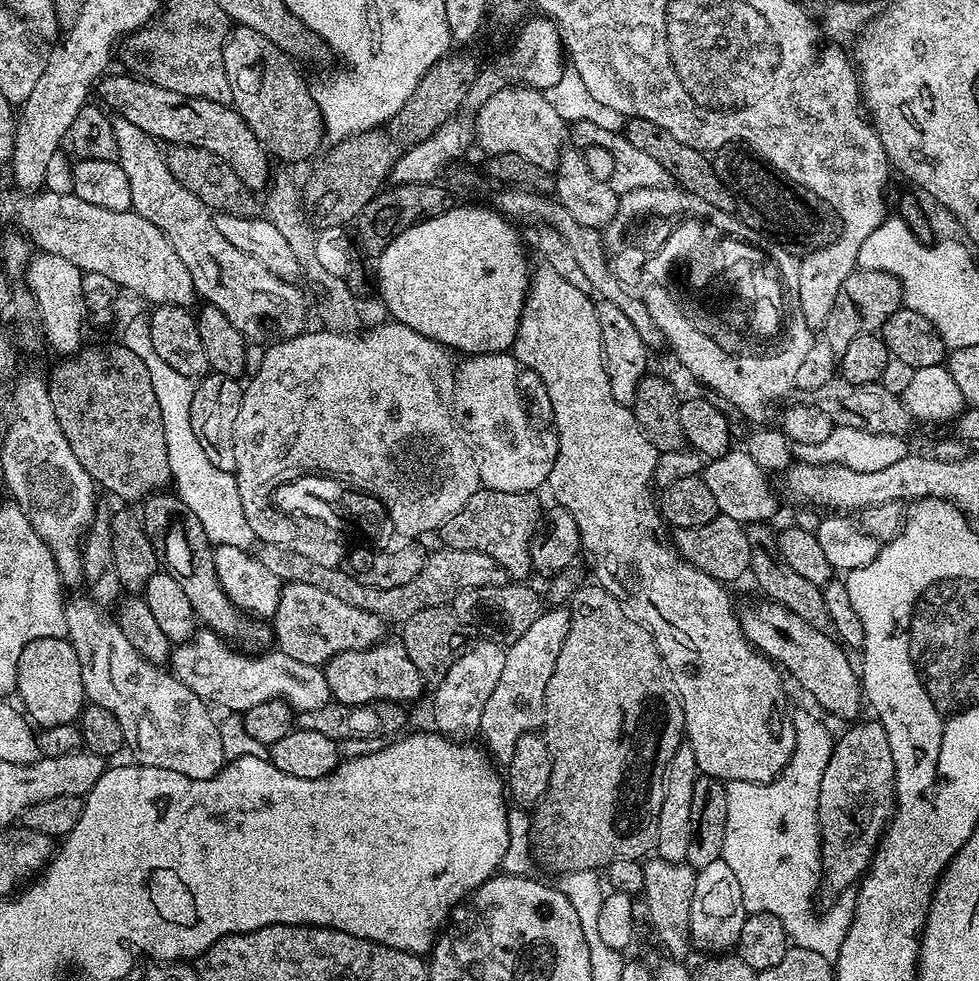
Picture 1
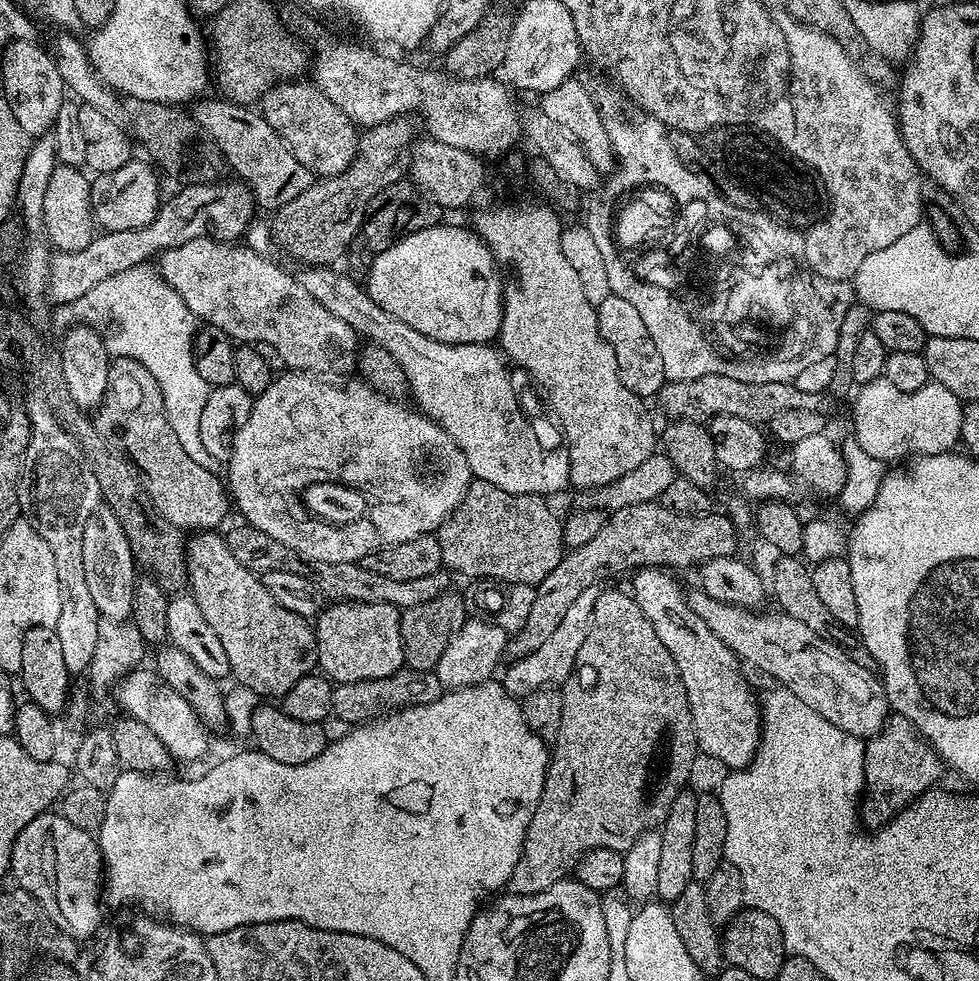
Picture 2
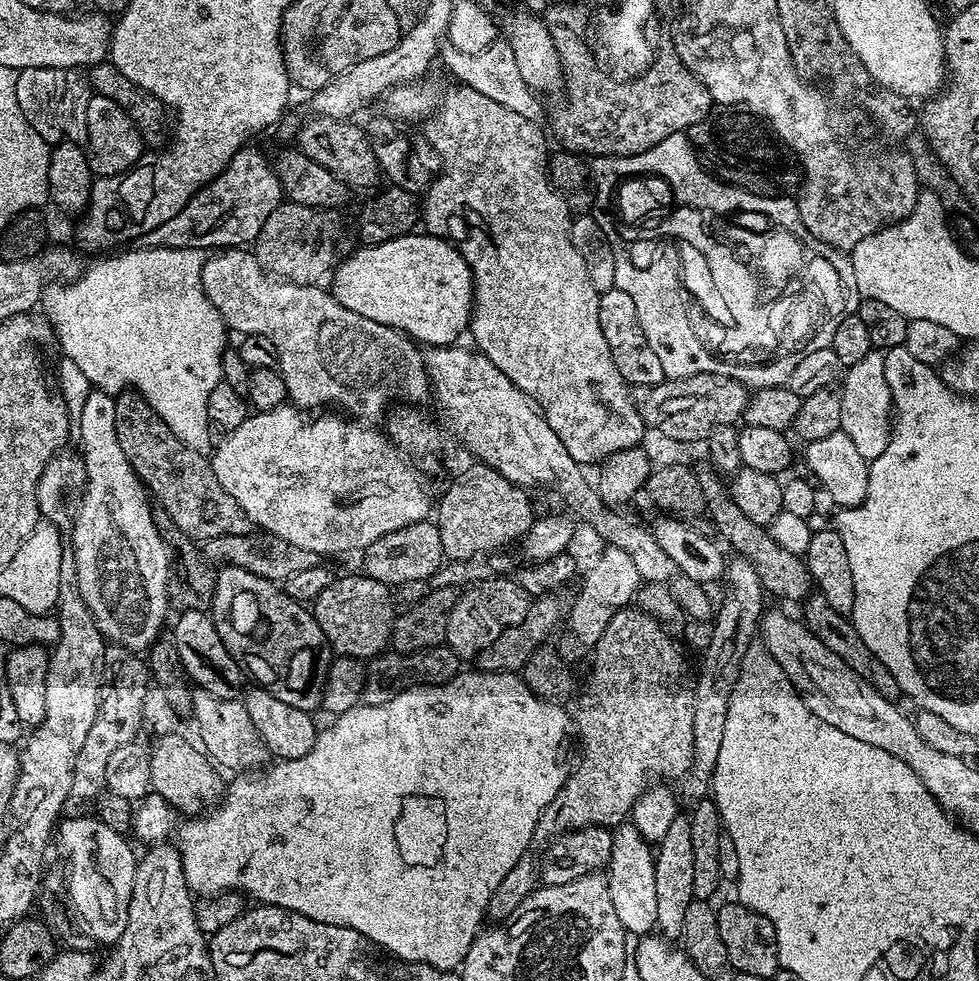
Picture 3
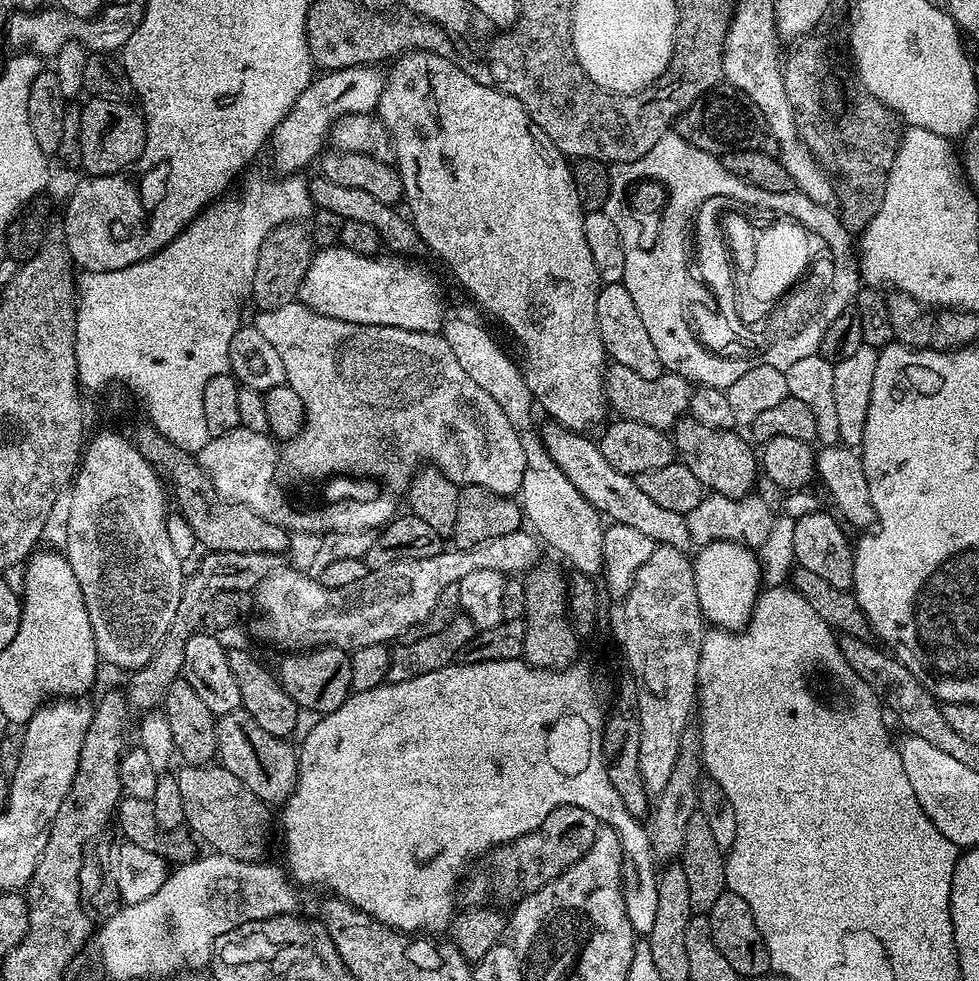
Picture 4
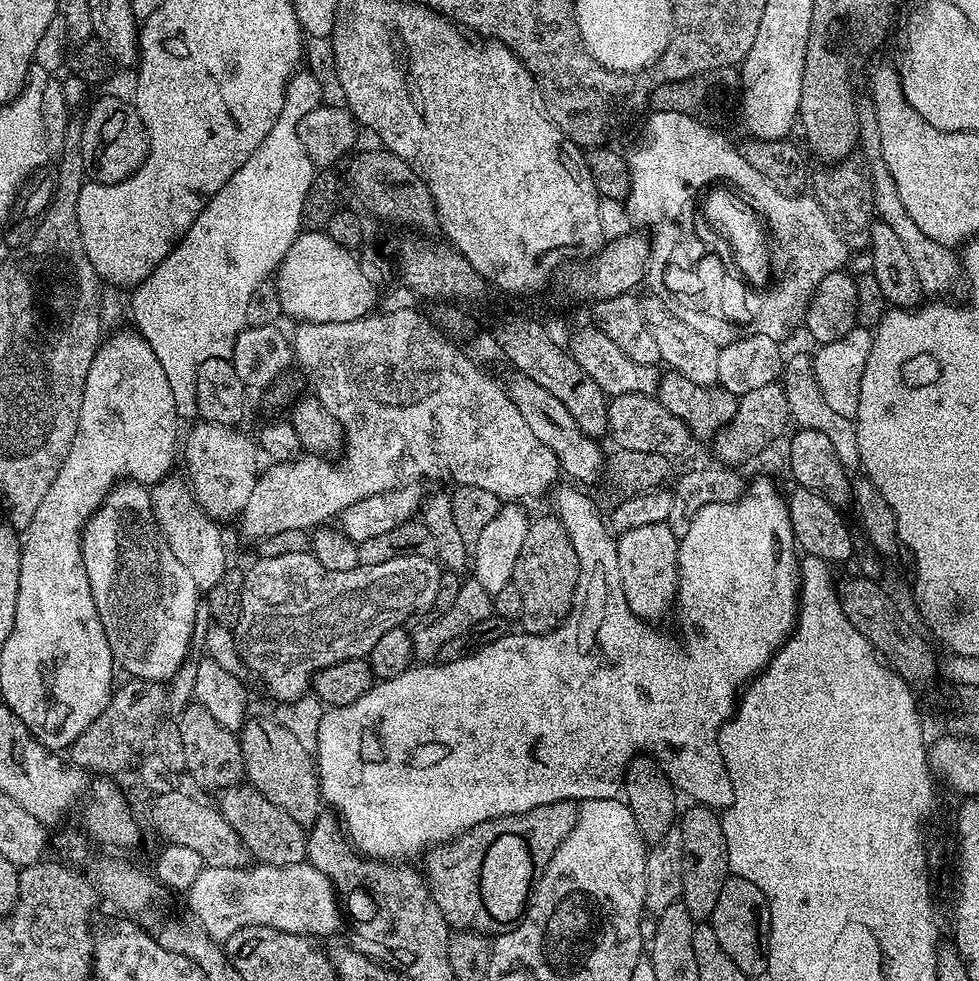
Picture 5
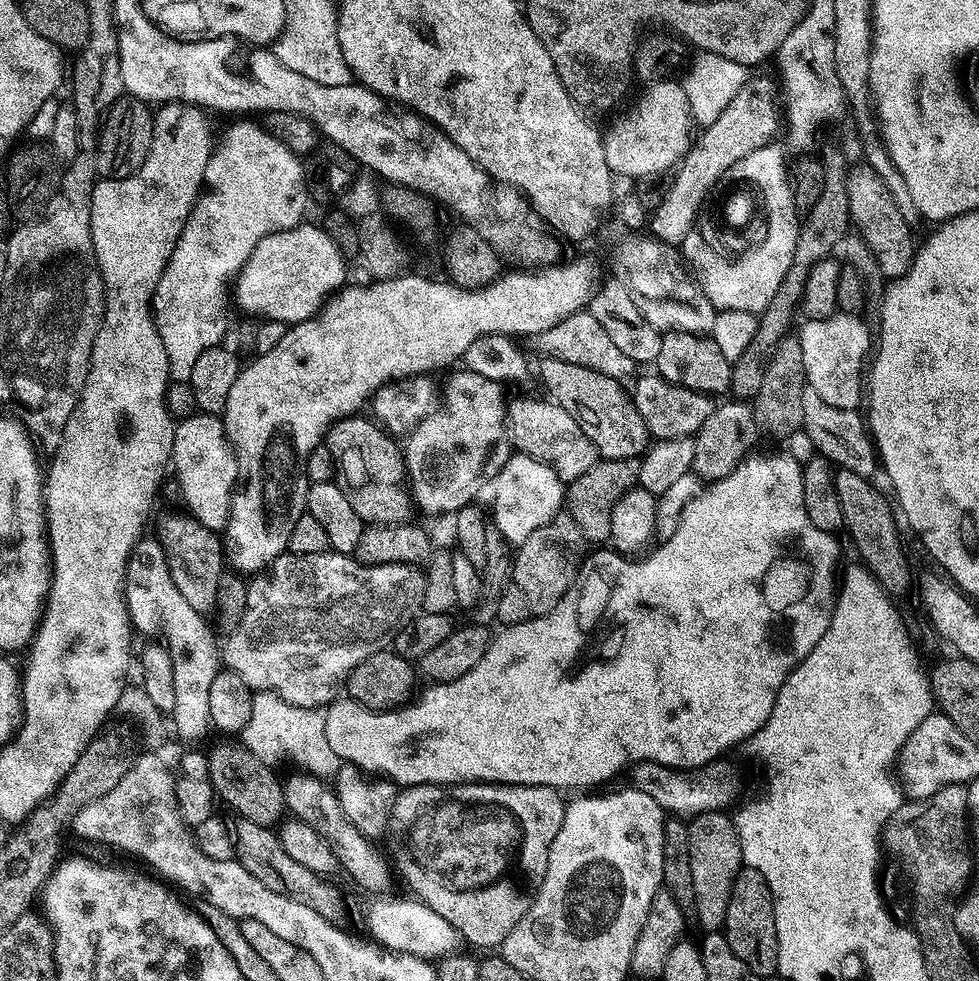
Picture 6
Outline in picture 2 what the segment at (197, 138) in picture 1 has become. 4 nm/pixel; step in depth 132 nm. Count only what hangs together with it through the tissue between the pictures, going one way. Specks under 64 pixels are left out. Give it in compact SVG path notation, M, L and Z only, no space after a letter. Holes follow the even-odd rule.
M200 98L191 105L190 115L205 136L220 150L227 167L237 172L235 174L251 188L255 203L262 209L275 210L286 206L286 202L294 202L302 190L310 190L314 183L314 173L298 162L286 142L266 122L259 111L251 107L234 104L227 98L208 100Z

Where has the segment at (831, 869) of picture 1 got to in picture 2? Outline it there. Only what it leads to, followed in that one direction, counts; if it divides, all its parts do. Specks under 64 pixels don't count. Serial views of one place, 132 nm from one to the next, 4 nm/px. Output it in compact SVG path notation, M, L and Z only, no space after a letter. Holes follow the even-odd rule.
M893 715L880 733L864 744L864 793L858 812L868 826L883 826L916 797L939 785L941 761L905 716Z

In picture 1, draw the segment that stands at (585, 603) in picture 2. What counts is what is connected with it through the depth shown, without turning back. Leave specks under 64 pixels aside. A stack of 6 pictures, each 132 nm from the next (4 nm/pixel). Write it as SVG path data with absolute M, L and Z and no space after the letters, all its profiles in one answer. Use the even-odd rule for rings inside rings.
M567 607L550 608L534 620L533 625L506 649L503 671L498 684L483 708L478 730L484 736L489 755L506 764L513 757L514 746L522 734L537 731L544 720L546 683L554 672L562 645L569 636L571 611Z

